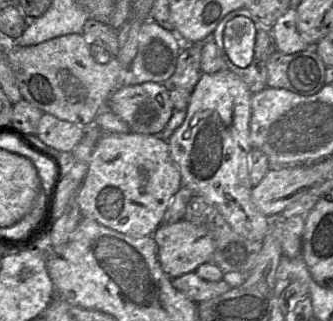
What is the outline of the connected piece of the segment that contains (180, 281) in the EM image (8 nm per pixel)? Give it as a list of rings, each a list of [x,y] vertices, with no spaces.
[[[195,271],[172,278],[172,285],[196,303],[214,298],[232,288],[224,279],[205,280],[198,276]]]

